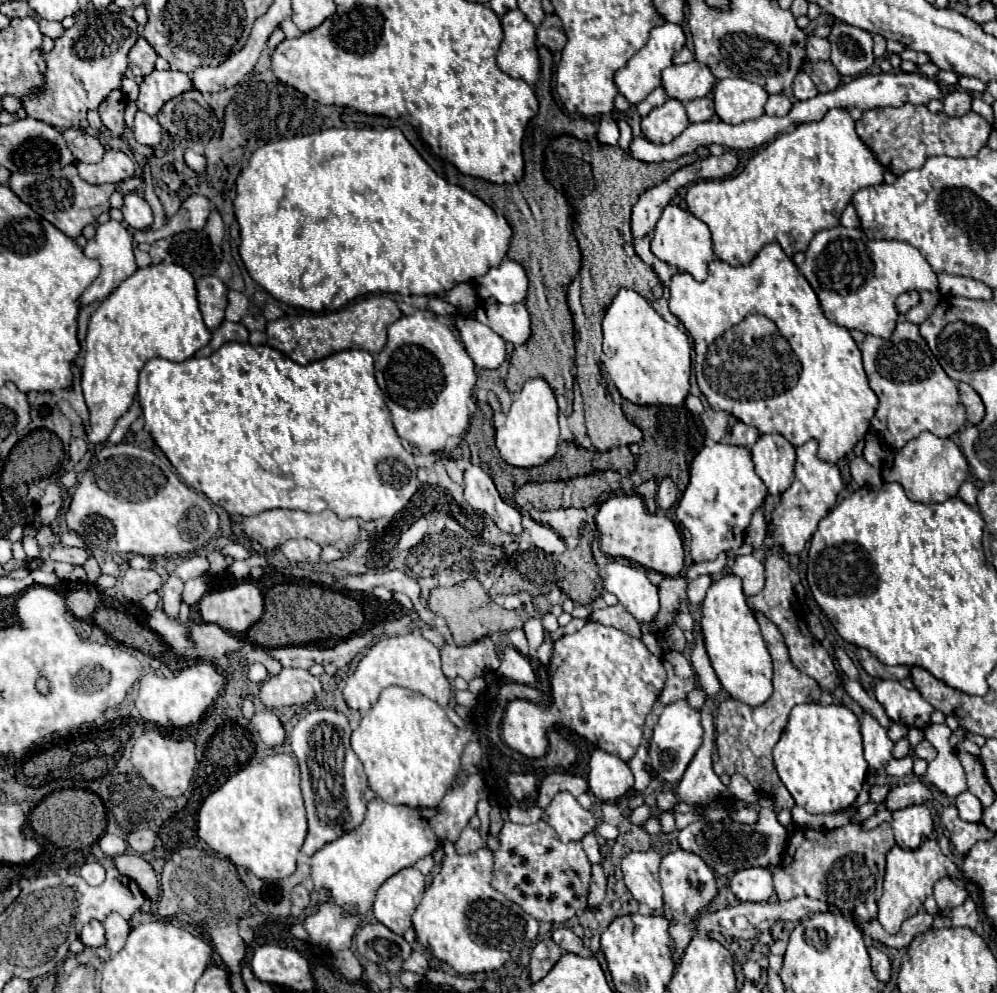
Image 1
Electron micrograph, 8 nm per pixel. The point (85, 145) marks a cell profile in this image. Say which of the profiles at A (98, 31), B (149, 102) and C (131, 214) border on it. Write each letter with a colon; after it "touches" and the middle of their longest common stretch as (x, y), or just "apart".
A: touches (70, 127)
B: apart
C: apart

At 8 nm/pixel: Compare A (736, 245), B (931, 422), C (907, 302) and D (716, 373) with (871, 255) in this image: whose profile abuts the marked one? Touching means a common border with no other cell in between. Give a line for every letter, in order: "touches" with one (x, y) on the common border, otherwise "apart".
A: touches (820, 231)
B: touches (882, 337)
C: touches (901, 294)
D: touches (819, 302)

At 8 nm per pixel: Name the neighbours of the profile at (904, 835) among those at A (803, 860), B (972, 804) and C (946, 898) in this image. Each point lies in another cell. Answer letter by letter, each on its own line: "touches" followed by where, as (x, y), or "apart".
A: touches (893, 833)
B: apart
C: apart

